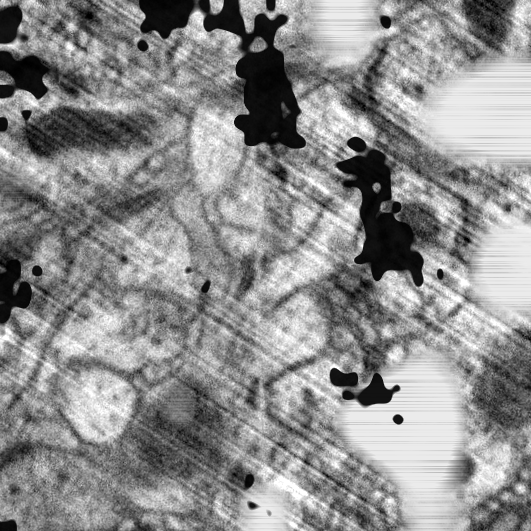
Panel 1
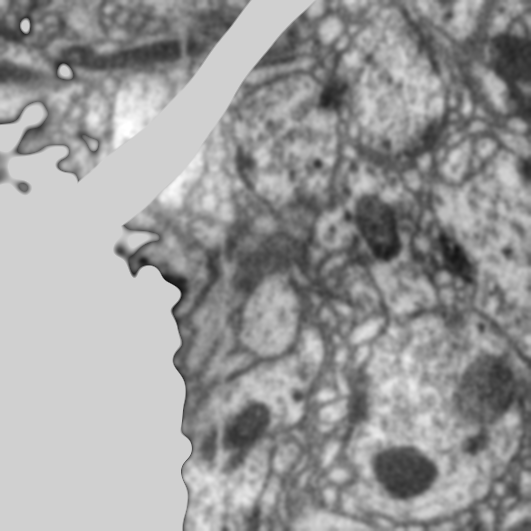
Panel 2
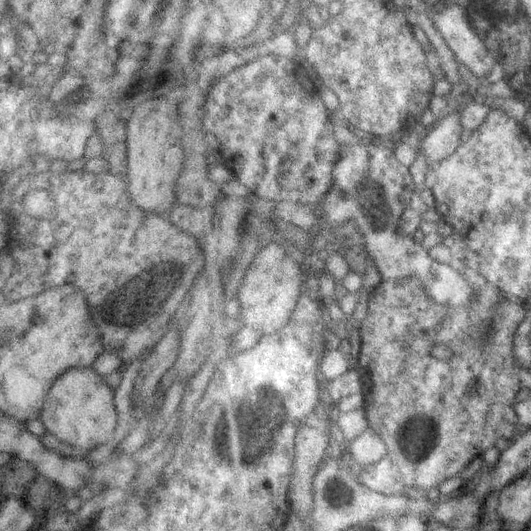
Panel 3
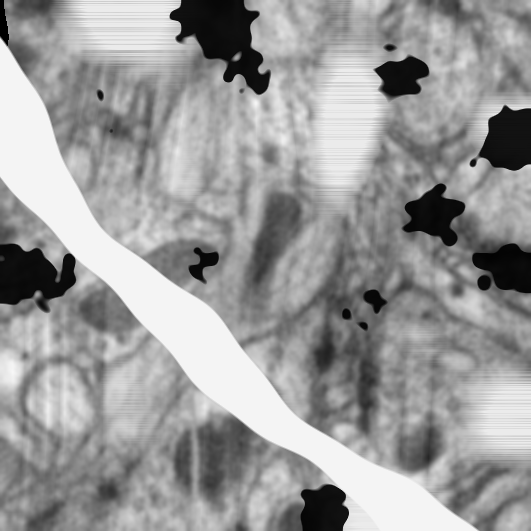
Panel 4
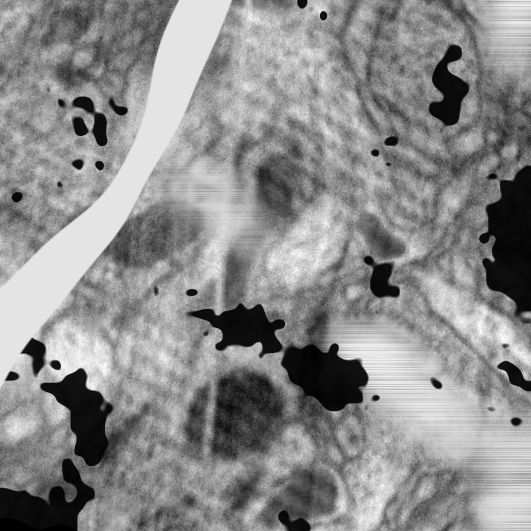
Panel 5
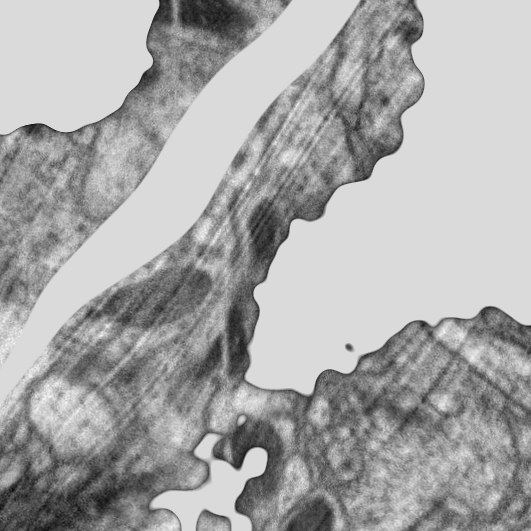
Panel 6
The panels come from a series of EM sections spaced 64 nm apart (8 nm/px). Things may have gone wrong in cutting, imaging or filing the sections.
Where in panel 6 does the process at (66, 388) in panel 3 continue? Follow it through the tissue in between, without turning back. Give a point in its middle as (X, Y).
(71, 416)

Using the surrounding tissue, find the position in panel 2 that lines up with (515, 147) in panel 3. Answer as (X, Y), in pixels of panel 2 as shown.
(523, 188)

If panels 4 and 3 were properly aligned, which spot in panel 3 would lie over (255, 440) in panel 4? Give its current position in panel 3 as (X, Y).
(289, 414)

